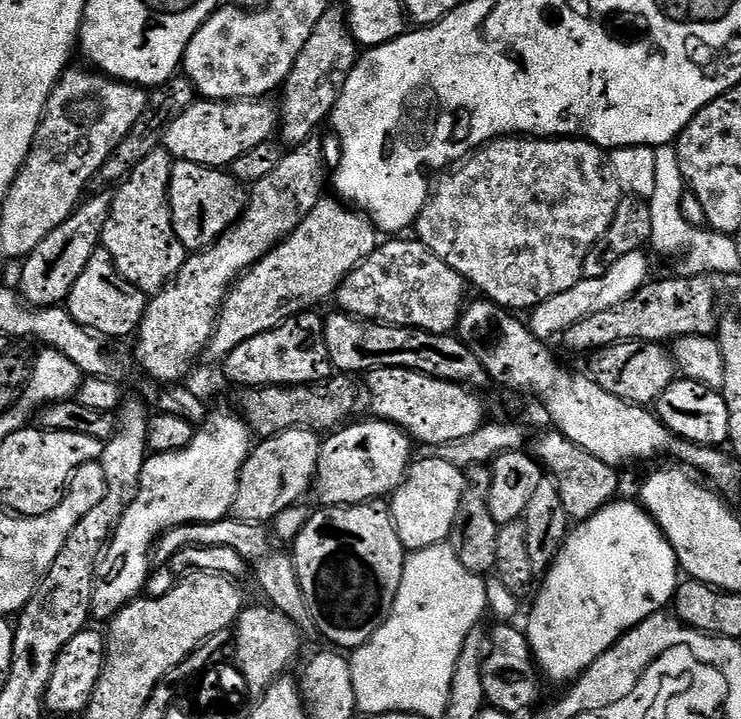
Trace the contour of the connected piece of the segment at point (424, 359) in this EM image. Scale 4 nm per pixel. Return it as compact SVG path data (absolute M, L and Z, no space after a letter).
M339 310L333 312L333 316L324 316L324 329L326 350L337 373L367 374L384 367L405 368L476 390L489 387L490 381L482 362L478 362L478 358L474 358L472 351L455 335L439 336L417 328L399 328L374 320L357 320L355 316Z

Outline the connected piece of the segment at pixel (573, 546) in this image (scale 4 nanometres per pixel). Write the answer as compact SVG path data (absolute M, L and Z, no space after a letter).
M620 503L609 504L571 529L567 541L556 555L556 561L543 577L544 585L543 580L539 585L540 593L539 588L535 593L536 601L532 604L526 627L528 645L532 647L539 671L547 679L549 676L560 684L583 677L594 661L620 641L624 633L637 628L654 613L665 611L676 594L678 565L670 542L639 503Z

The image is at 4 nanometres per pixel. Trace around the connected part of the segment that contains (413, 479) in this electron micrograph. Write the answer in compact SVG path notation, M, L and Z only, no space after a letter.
M415 461L409 467L408 475L390 496L390 511L396 523L396 533L409 553L445 543L451 537L465 483L465 473L450 462Z

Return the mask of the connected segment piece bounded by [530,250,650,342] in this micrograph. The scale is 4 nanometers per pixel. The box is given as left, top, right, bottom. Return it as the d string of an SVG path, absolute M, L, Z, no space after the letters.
M641 250L634 254L626 254L626 258L621 258L611 270L606 270L602 278L582 279L574 286L570 286L570 290L562 290L562 294L554 294L554 298L546 298L546 302L531 309L532 333L539 340L548 342L551 341L551 336L563 337L564 332L570 330L570 326L574 326L574 322L582 322L582 318L590 318L590 314L599 314L602 310L610 310L618 306L618 302L626 302L626 298L634 296L636 291L649 283L646 253L648 252Z

